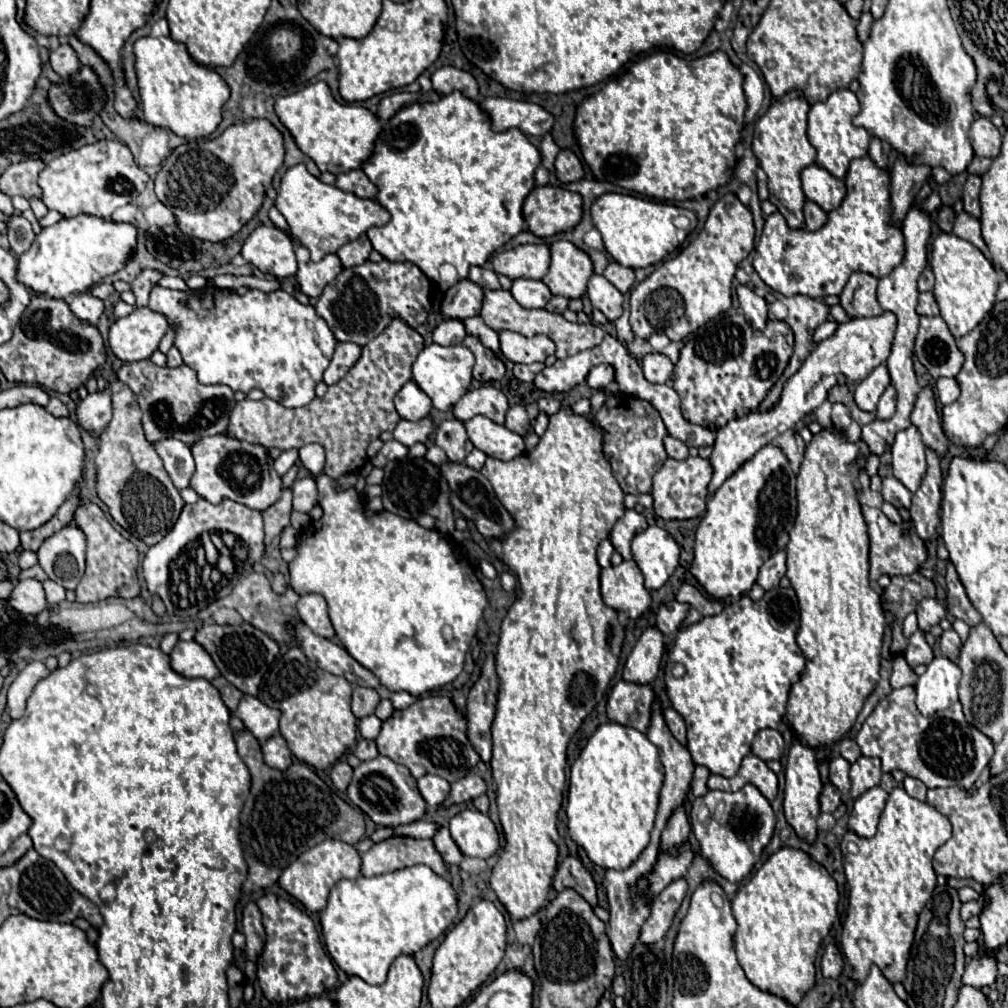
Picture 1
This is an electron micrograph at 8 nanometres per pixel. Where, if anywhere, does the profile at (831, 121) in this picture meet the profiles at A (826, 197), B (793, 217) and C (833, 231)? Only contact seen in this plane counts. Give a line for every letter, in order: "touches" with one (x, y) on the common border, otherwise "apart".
A: touches (828, 171)
B: touches (807, 135)
C: touches (850, 162)

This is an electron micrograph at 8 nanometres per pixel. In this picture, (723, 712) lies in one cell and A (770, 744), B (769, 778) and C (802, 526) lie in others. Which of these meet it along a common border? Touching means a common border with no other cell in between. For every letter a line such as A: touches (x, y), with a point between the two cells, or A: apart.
A: touches (756, 734)
B: touches (735, 773)
C: touches (800, 649)

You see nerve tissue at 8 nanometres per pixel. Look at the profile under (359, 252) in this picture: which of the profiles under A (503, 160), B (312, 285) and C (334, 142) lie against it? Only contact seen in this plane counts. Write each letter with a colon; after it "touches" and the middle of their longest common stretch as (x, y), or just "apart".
A: touches (369, 240)
B: touches (340, 260)
C: apart

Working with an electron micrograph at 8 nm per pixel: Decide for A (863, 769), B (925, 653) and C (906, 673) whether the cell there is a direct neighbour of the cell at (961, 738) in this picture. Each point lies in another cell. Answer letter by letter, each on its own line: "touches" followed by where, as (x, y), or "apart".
A: touches (876, 757)
B: apart
C: touches (904, 686)

